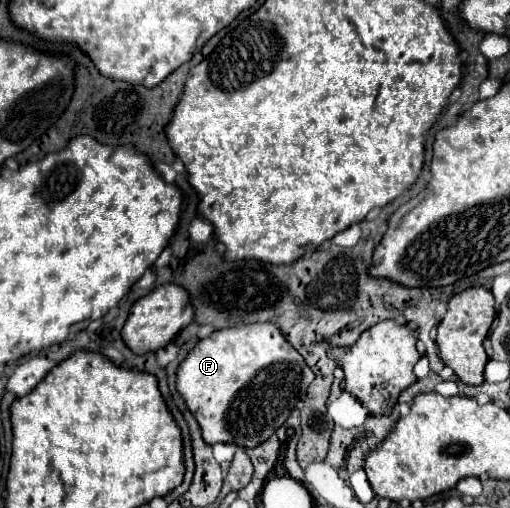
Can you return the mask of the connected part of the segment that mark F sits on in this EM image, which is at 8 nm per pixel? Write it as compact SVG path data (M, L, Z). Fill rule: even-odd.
M245 324L215 330L211 336L199 340L179 364L177 392L195 416L201 428L201 436L207 444L223 442L243 448L255 448L271 434L275 434L275 430L289 418L297 402L305 398L311 380L311 368L307 366L303 356L283 338L281 330L275 324Z

